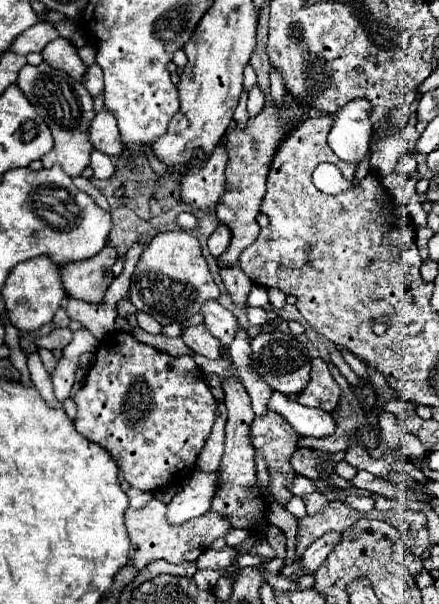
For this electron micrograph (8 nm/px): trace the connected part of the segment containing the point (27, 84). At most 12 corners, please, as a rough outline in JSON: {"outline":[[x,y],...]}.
{"outline":[[24,66],[18,88],[54,136],[42,166],[80,176],[94,150],[90,92],[62,70]]}

